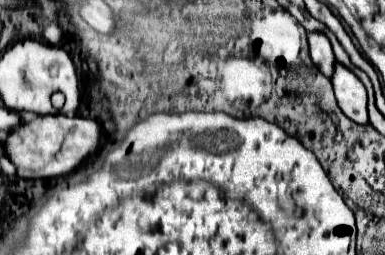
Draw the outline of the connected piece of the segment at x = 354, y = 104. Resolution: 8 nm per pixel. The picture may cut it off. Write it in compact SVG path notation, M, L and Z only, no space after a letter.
M335 65L335 75L331 79L333 89L335 89L335 97L337 103L341 107L341 111L355 123L359 125L367 125L369 117L367 117L367 91L363 87L363 83L343 65Z

